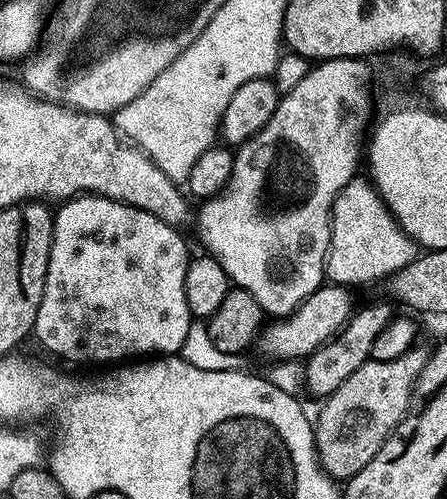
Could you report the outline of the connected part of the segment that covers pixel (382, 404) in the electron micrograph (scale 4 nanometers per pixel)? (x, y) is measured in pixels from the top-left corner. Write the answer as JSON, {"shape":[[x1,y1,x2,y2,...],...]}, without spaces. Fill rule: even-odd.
{"shape":[[421,343,414,344,399,359,386,361,367,360,359,371,354,371,348,379,343,379,339,387,329,397,324,398,321,410,315,413,313,425,313,442,317,445,317,458,327,476,338,483,349,481,375,455,379,447,399,427,406,413,410,412,411,402,415,397,417,376,427,363,430,350,424,349]]}

